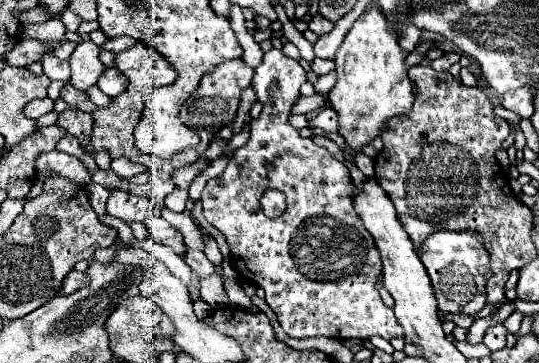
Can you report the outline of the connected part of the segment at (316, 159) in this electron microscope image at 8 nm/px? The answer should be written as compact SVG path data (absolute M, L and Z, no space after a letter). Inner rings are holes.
M276 48L264 54L262 64L256 68L256 78L252 78L252 88L262 104L262 112L250 122L250 140L236 150L222 176L208 180L202 192L204 216L224 234L236 272L266 292L266 302L278 316L278 322L288 336L328 336L338 340L366 340L374 334L386 340L404 336L404 328L396 322L392 308L388 308L378 294L378 280L382 278L384 266L374 238L364 230L360 218L354 214L348 168L326 148L316 146L312 138L302 138L288 122L290 108L294 106L304 82L306 72L296 60L284 56ZM266 162L272 162L274 168L266 168ZM266 190L280 190L286 196L286 210L276 218L268 218L262 212L260 198Z

